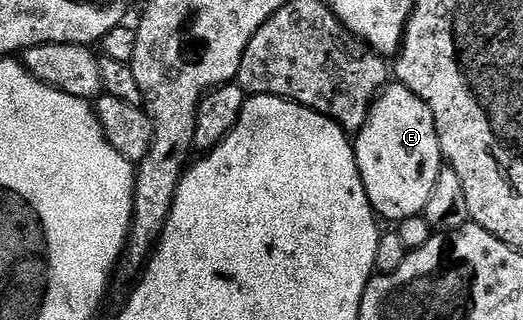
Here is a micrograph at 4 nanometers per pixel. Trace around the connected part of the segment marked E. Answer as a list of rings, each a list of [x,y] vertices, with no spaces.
[[[401,82],[383,88],[353,145],[368,202],[383,221],[397,222],[425,213],[432,186],[442,173],[444,157],[432,110],[419,96]]]

